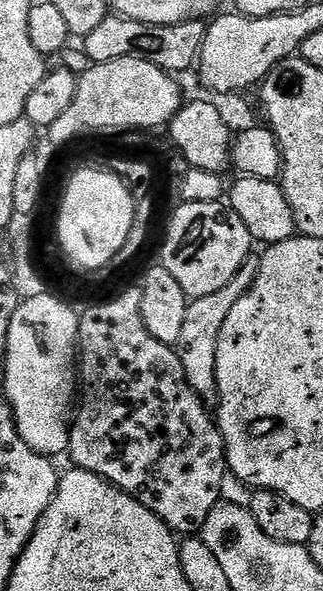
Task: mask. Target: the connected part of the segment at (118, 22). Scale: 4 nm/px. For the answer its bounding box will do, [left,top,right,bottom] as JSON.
[84,16,206,72]

